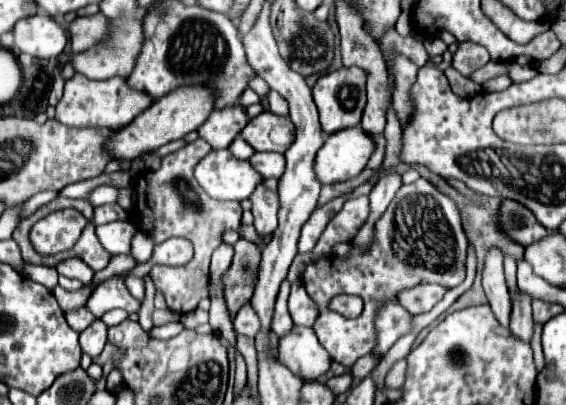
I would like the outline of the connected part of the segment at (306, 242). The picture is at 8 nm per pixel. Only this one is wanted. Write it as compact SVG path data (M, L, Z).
M347 194L327 202L325 206L317 208L311 218L305 222L301 230L301 236L298 242L298 251L307 252L313 248L316 241L327 226L327 222L341 210L341 206L347 202Z

